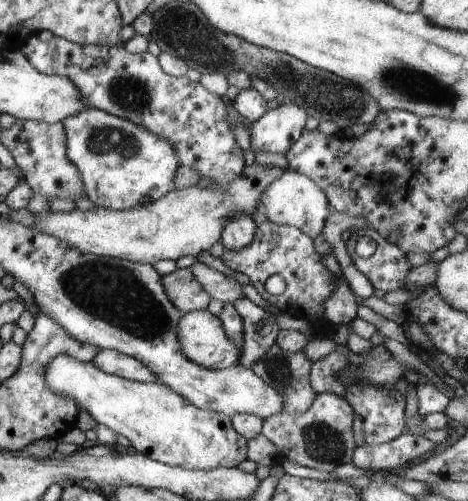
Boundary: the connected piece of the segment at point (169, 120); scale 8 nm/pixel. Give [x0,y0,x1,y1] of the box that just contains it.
[19,35,246,189]

